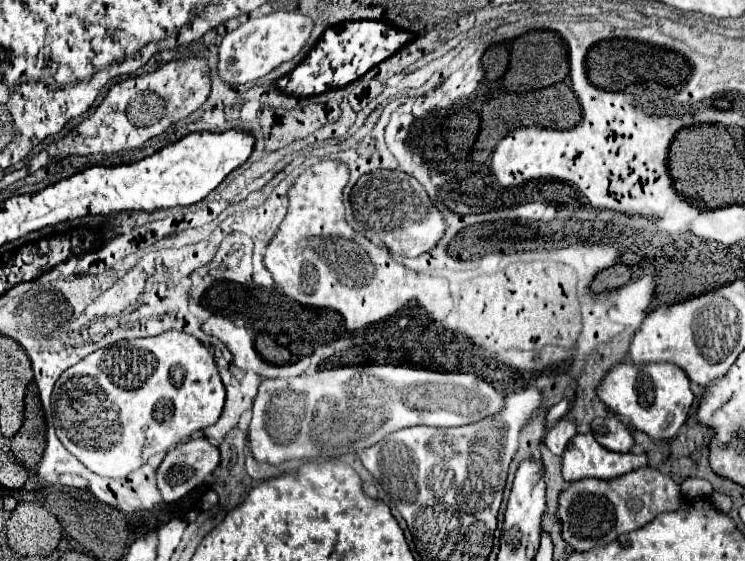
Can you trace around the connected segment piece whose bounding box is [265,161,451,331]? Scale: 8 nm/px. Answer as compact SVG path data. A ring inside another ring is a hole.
M323 161L307 169L299 176L295 185L287 191L289 199L289 211L267 245L265 251L265 267L271 271L275 283L283 289L287 297L301 305L309 307L325 307L333 309L343 315L347 329L363 329L369 323L381 321L385 317L391 317L397 313L403 305L409 301L421 303L421 307L435 319L443 321L451 309L451 295L449 295L449 283L441 277L427 277L427 275L417 275L415 271L395 263L387 249L377 247L367 239L363 233L355 231L347 221L345 221L345 207L343 207L343 187L349 179L349 171L345 165L335 163L335 161Z

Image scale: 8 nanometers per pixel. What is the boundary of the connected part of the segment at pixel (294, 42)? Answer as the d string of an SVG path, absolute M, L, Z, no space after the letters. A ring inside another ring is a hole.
M273 11L259 19L249 19L239 25L235 31L227 33L223 43L219 45L219 63L217 75L227 85L245 85L265 77L269 71L279 67L281 63L295 57L305 41L309 39L313 29L313 21L305 15L291 11Z

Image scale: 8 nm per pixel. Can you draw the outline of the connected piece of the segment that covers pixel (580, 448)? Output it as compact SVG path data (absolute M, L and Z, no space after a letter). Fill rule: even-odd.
M577 433L563 453L563 479L575 483L581 479L619 479L647 465L645 453L615 453L595 441L591 433Z

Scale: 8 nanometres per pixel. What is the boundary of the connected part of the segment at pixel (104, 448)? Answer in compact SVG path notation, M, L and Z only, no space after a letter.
M167 331L159 337L119 341L87 355L59 377L51 397L57 437L69 453L101 477L125 477L147 463L151 455L167 453L175 445L189 441L195 431L203 431L217 423L223 401L225 389L213 355L195 337L179 331Z

